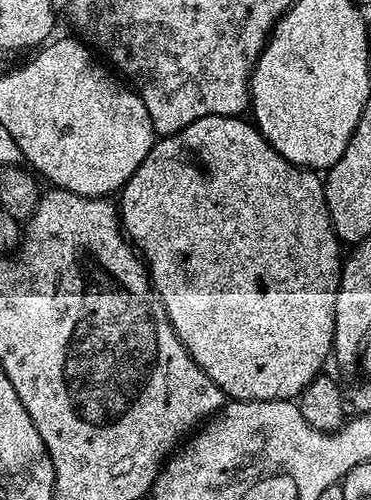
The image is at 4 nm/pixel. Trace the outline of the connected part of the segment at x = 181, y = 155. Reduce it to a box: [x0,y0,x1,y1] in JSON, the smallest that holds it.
[118,116,342,401]

